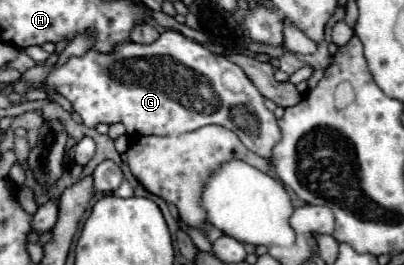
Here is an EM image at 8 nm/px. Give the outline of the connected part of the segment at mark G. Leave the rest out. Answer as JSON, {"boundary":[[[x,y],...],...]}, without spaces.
{"boundary":[[[164,31],[154,43],[138,45],[138,43],[122,43],[114,53],[98,53],[90,49],[84,57],[72,57],[62,67],[56,67],[48,85],[58,89],[64,95],[74,111],[82,117],[86,127],[96,127],[98,123],[124,123],[128,135],[160,135],[160,137],[176,137],[184,131],[196,131],[204,125],[222,125],[234,131],[240,141],[256,155],[270,159],[274,145],[282,139],[280,127],[272,111],[266,109],[264,97],[254,87],[254,83],[246,77],[246,73],[234,65],[228,57],[216,55],[204,45],[184,37],[180,31]]]}

